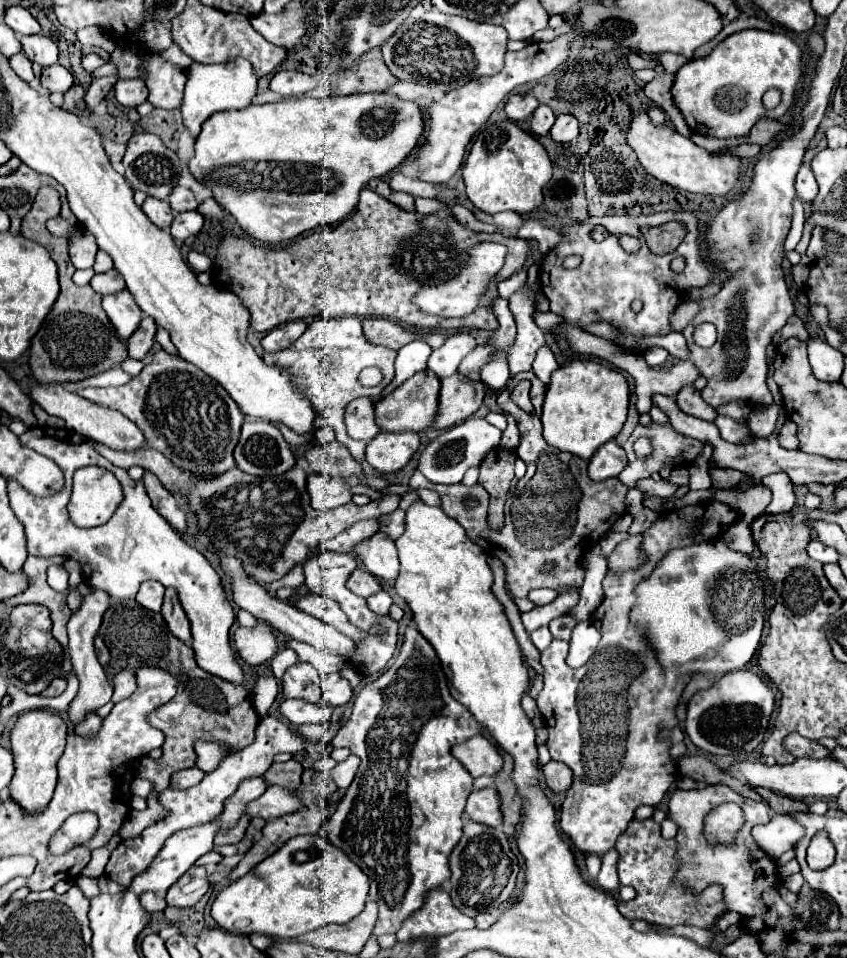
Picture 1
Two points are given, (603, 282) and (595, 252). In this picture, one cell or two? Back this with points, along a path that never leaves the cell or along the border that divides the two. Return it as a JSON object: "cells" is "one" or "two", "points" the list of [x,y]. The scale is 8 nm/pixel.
{"cells":"one","points":[[597,261]]}

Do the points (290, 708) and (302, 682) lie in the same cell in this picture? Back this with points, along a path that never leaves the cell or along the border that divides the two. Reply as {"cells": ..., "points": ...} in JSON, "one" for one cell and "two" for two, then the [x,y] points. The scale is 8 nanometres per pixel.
{"cells":"two","points":[[284,699],[297,698],[309,701],[309,703],[321,703]]}

